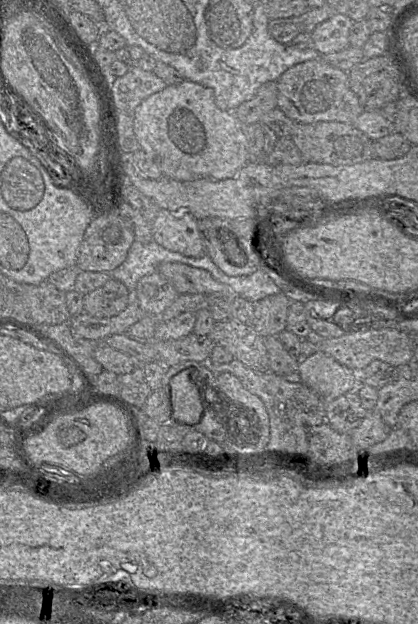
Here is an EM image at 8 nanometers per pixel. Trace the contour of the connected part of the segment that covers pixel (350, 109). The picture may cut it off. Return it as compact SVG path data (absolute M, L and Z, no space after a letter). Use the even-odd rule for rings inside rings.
M321 55L287 69L277 80L277 107L300 123L339 121L354 124L364 111L349 85L348 71L325 62Z

